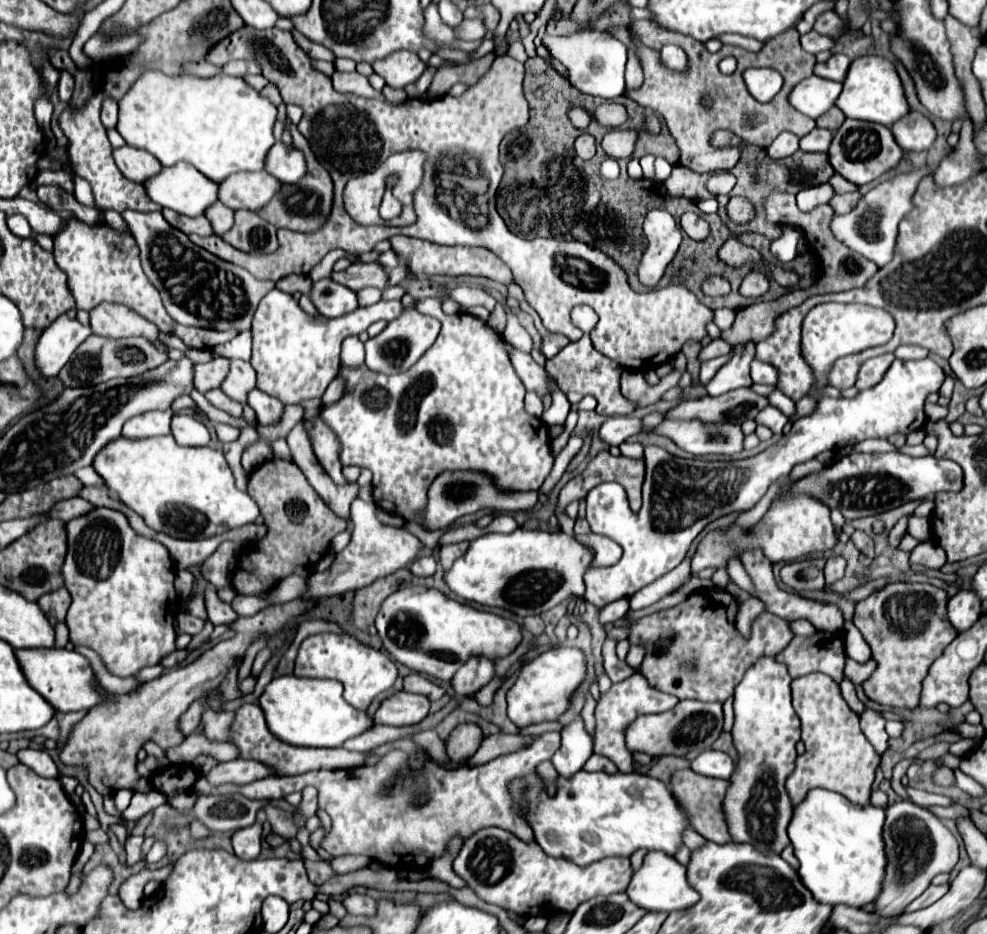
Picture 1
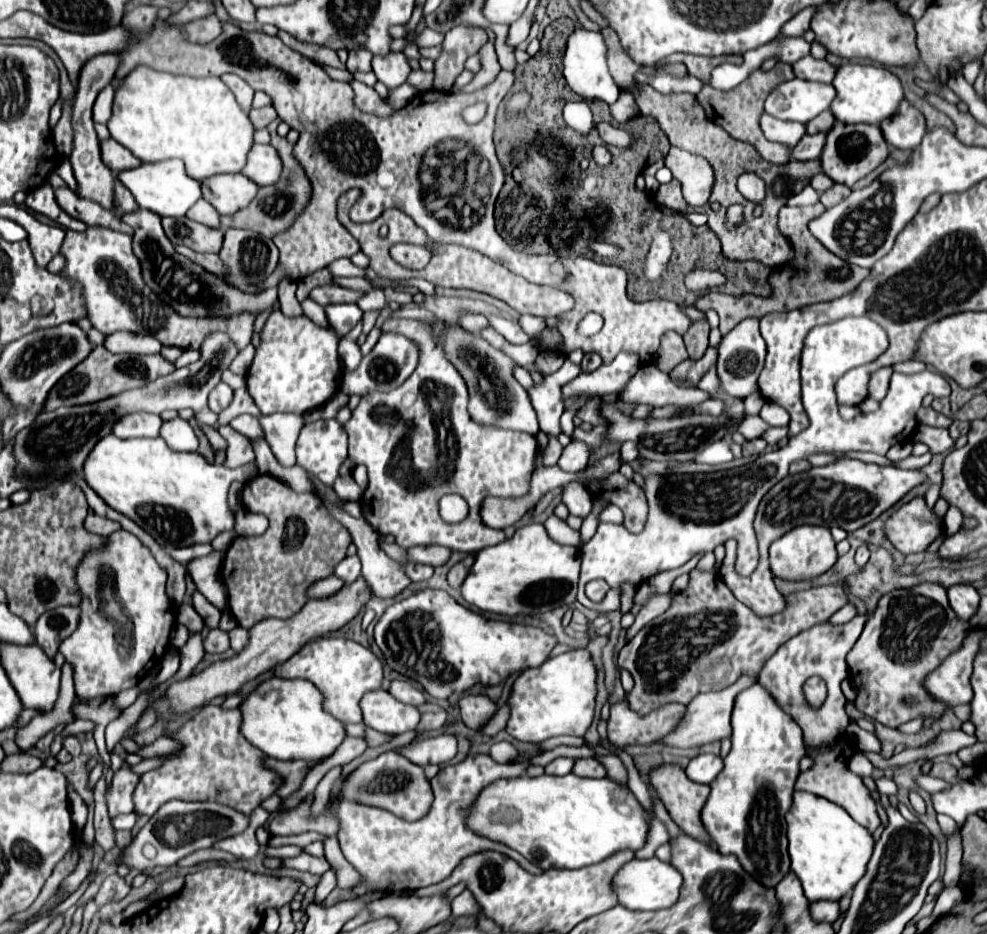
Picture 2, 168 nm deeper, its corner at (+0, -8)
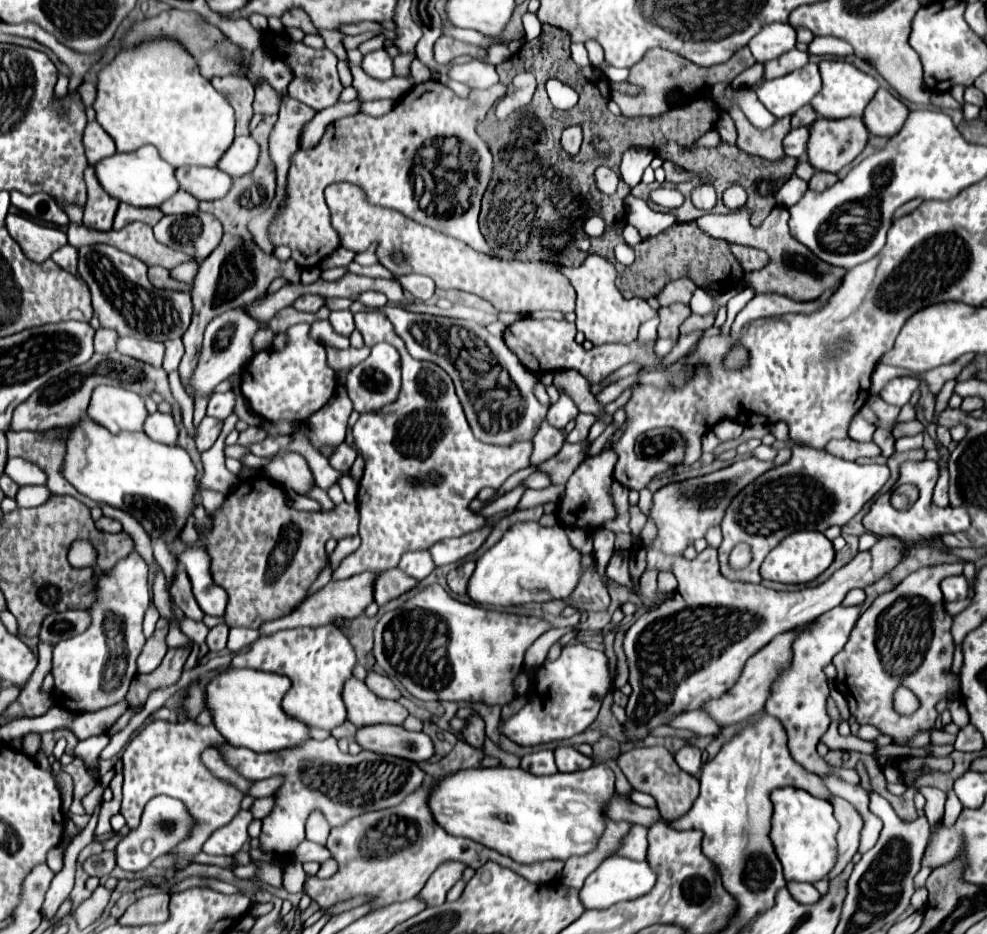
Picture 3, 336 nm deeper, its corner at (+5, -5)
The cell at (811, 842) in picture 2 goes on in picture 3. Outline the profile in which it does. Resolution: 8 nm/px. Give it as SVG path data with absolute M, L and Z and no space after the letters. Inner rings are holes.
M782 787L772 791L772 803L774 803L774 817L772 817L770 837L774 843L776 855L784 867L786 881L814 885L816 881L828 879L830 871L838 861L836 833L840 829L840 823L834 817L832 805L796 787Z

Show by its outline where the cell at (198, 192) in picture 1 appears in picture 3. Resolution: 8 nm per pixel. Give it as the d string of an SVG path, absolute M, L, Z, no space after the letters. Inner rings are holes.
M152 145L140 147L132 153L116 153L106 157L96 163L94 169L100 185L112 197L134 207L160 207L160 203L168 201L180 189L180 183L176 183L176 169L168 165L168 161L160 159L160 153Z

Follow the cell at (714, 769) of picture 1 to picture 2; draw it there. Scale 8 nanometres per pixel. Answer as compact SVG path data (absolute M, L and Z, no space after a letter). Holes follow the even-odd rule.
M699 754L697 758L693 758L685 772L687 776L693 780L693 782L699 782L699 784L711 784L713 778L721 772L723 768L723 760L715 754Z

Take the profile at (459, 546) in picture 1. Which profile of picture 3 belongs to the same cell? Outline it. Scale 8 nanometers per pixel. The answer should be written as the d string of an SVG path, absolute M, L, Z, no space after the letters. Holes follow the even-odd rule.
M466 561L466 563L458 565L458 567L452 569L452 571L448 573L448 577L446 577L446 579L448 579L448 587L450 587L454 593L464 595L472 571L474 571L474 561Z

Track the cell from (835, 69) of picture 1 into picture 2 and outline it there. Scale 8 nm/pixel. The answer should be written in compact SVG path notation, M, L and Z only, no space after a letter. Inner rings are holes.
M807 54L805 58L793 64L793 72L797 78L803 78L803 80L831 82L835 76L835 66L831 66L827 60L817 60L811 54Z

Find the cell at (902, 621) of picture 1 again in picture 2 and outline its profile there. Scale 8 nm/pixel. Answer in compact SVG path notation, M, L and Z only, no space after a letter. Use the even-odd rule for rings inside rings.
M923 582L907 590L885 594L869 616L853 650L847 654L849 680L857 688L857 710L889 728L897 728L915 718L939 720L949 706L941 700L935 702L925 688L925 678L963 646L969 630L969 624L949 606L947 588L943 584ZM907 694L915 698L913 706L903 704Z

